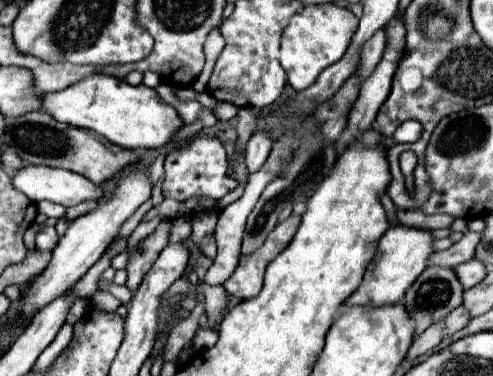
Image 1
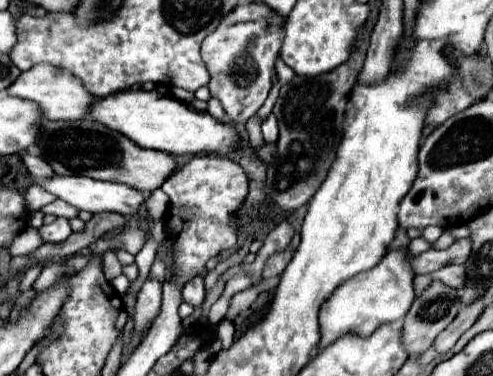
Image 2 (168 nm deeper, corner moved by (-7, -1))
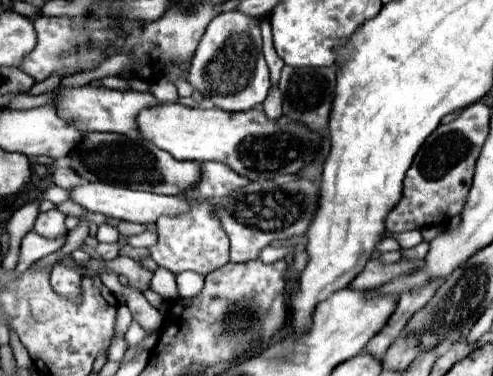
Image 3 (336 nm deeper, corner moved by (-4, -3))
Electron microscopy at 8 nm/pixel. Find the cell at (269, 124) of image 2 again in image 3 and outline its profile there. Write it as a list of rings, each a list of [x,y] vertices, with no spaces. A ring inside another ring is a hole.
[[[272,88],[268,98],[264,100],[264,112],[270,120],[276,120],[282,116],[282,94],[278,88]]]

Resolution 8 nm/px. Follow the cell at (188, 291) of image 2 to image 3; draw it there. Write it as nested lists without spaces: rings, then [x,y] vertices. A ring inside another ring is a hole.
[[[182,272],[180,276],[176,276],[176,284],[178,284],[178,294],[182,298],[194,298],[204,288],[204,276],[194,272]]]

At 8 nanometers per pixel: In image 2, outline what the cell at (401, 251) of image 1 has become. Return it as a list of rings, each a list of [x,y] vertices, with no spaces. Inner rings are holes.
[[[393,250],[375,268],[339,284],[321,306],[321,314],[319,314],[321,342],[317,350],[327,348],[343,334],[357,334],[367,338],[381,324],[401,320],[415,300],[415,292],[413,292],[415,274],[409,266],[409,258],[411,256],[407,250]]]

